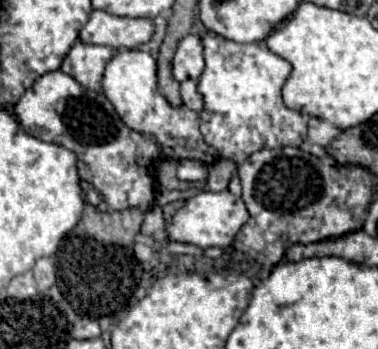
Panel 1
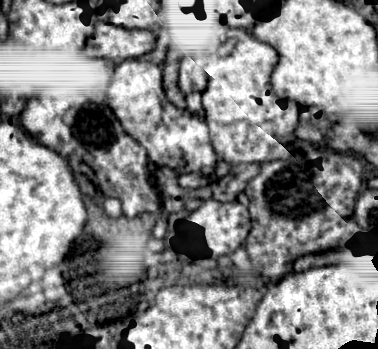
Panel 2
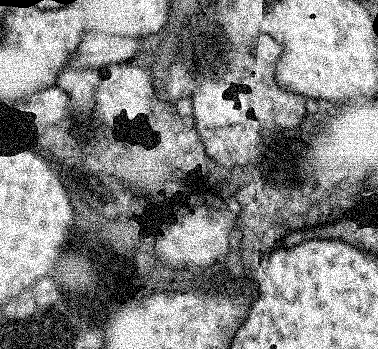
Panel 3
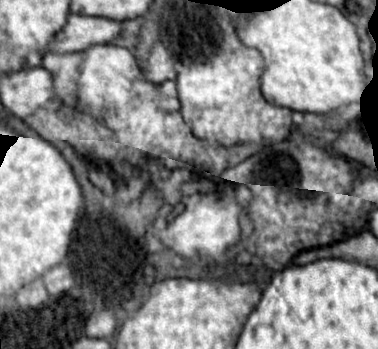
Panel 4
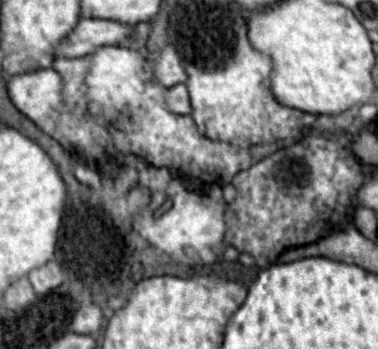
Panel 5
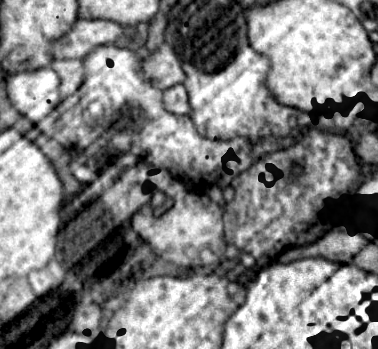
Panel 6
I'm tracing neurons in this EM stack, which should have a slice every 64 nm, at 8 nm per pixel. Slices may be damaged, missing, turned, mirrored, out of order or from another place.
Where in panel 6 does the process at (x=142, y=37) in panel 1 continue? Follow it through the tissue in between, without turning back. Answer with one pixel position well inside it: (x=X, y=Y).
(x=84, y=36)

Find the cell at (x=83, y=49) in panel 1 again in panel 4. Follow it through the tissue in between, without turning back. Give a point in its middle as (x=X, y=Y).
(x=65, y=69)

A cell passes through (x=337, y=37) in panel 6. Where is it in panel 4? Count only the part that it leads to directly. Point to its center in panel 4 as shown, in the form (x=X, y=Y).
(x=312, y=64)

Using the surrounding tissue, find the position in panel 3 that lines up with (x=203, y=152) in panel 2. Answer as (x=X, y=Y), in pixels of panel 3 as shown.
(x=195, y=158)

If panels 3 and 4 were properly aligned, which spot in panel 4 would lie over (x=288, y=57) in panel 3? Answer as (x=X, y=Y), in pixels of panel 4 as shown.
(x=275, y=71)

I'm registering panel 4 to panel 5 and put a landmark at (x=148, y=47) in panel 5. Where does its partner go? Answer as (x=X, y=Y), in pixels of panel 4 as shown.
(x=135, y=45)

